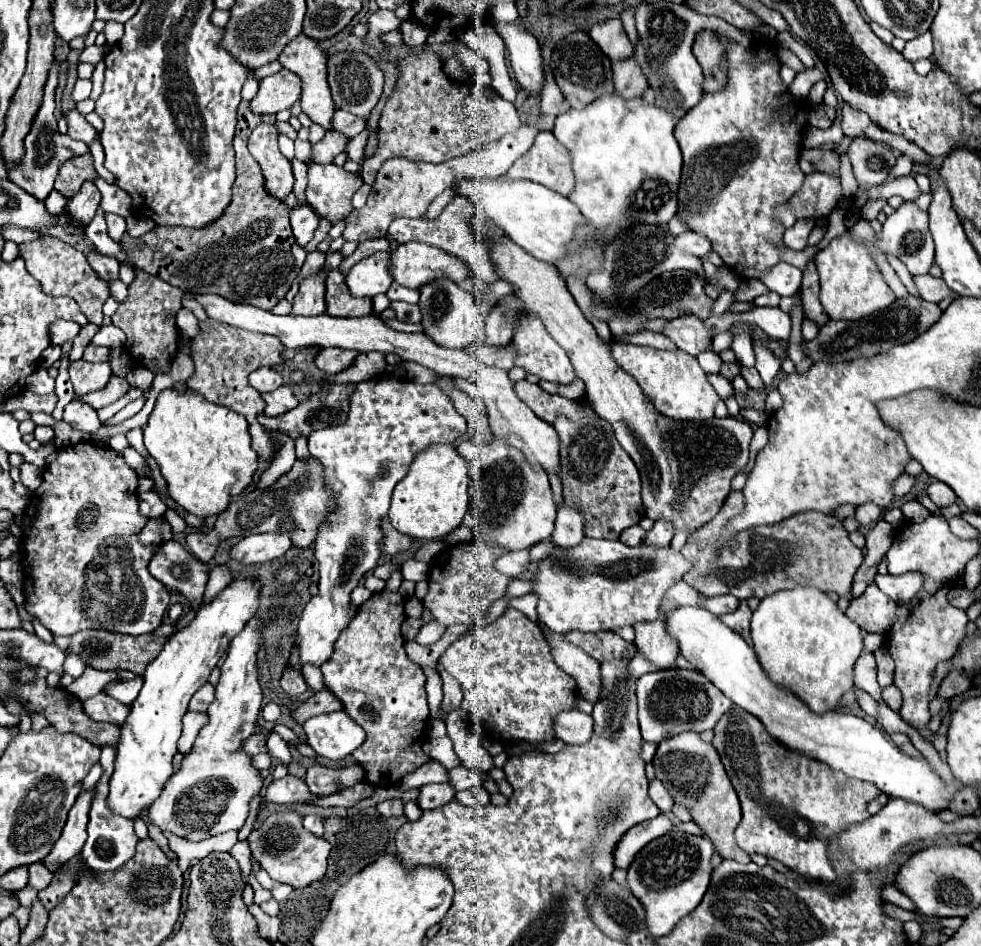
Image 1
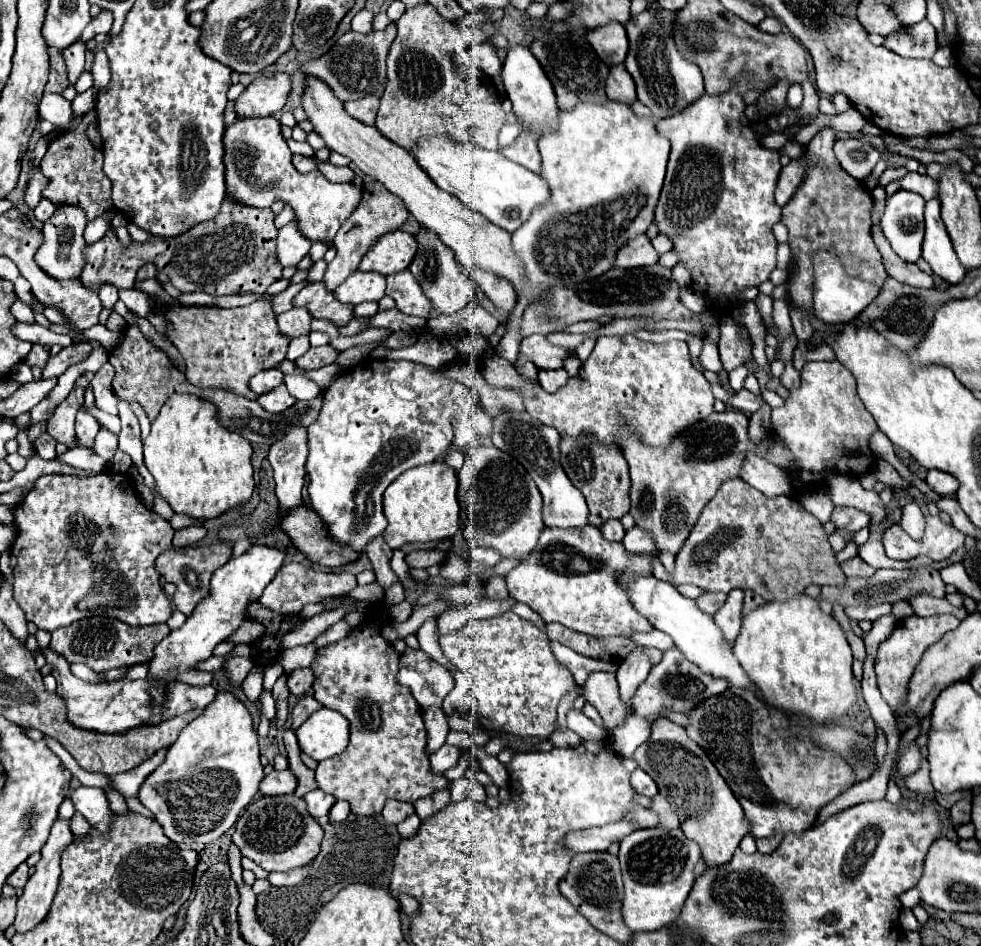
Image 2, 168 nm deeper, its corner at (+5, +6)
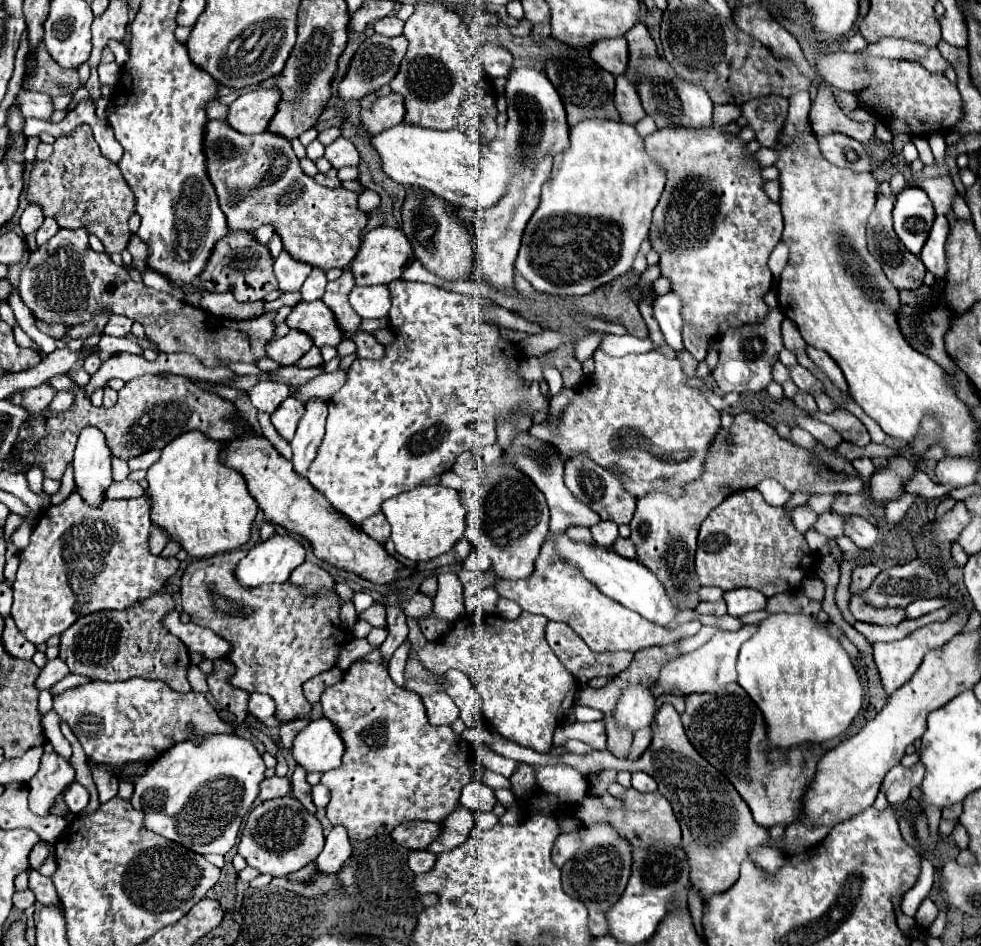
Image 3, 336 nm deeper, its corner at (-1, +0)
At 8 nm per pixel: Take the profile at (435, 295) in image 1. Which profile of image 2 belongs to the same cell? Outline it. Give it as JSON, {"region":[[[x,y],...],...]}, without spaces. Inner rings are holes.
{"region":[[[420,231],[416,235],[418,241],[418,253],[410,265],[410,273],[418,279],[424,295],[432,301],[432,307],[440,311],[442,315],[454,315],[462,311],[470,299],[472,299],[472,281],[460,271],[460,263],[454,257],[454,251],[450,251],[434,231]]]}

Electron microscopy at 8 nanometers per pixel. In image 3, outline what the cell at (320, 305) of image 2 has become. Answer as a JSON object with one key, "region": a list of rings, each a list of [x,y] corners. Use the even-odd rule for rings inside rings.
{"region":[[[300,301],[292,313],[286,317],[286,325],[290,329],[304,331],[316,347],[326,347],[332,345],[336,347],[342,341],[342,331],[336,325],[336,319],[332,311],[324,305],[324,301],[314,301],[306,303]]]}

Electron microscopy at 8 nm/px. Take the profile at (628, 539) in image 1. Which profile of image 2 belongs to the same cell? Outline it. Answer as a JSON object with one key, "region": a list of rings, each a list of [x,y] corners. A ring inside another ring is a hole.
{"region":[[[616,519],[606,521],[606,523],[600,527],[600,531],[602,531],[602,535],[604,535],[608,541],[620,541],[622,535],[626,535],[626,529],[624,529],[622,523],[616,521]]]}

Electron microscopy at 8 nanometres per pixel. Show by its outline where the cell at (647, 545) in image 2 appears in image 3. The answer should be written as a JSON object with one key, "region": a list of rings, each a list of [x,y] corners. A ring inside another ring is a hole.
{"region":[[[618,537],[616,539],[616,545],[612,547],[618,555],[622,555],[622,557],[628,557],[628,559],[634,559],[636,557],[636,549],[634,549],[634,543],[630,541],[630,539],[622,539],[622,537]]]}

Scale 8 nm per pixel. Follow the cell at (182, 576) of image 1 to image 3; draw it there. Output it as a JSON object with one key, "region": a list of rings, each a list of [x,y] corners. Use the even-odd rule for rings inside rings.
{"region":[[[236,549],[236,551],[214,555],[210,559],[192,561],[182,577],[182,609],[192,617],[196,625],[212,629],[216,635],[220,635],[232,645],[232,651],[226,657],[236,667],[234,675],[230,677],[232,687],[242,689],[246,693],[270,695],[276,703],[274,717],[280,723],[308,717],[312,705],[304,699],[302,685],[308,679],[336,665],[344,639],[348,637],[340,621],[338,593],[334,589],[328,589],[328,593],[316,593],[316,597],[308,597],[306,593],[300,593],[300,589],[296,589],[296,585],[292,585],[290,579],[280,585],[260,585],[256,589],[244,589],[236,581],[236,573],[234,573],[244,553],[246,551]]]}

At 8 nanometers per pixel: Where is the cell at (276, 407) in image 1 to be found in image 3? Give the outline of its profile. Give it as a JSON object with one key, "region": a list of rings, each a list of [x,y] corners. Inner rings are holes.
{"region":[[[288,397],[278,409],[276,413],[272,413],[272,425],[276,427],[278,435],[282,439],[286,439],[288,443],[292,441],[294,433],[296,433],[296,423],[304,413],[304,403],[300,403],[294,397]]]}

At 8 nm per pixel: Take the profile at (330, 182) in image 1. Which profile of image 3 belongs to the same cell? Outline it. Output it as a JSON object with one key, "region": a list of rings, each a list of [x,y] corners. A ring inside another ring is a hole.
{"region":[[[208,121],[208,129],[204,129],[204,155],[208,157],[208,177],[216,189],[220,209],[224,209],[230,229],[252,233],[258,227],[272,223],[274,233],[282,239],[284,251],[288,251],[292,259],[322,271],[332,267],[344,269],[356,257],[360,249],[360,233],[368,221],[366,215],[358,209],[358,195],[342,187],[322,187],[312,177],[304,175],[288,139],[266,131],[258,135],[242,135],[228,127],[224,121]]]}

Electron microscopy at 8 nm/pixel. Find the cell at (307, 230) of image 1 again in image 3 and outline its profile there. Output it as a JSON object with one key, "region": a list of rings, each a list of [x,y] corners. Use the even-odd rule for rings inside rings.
{"region":[[[286,251],[280,253],[280,257],[274,261],[274,275],[280,283],[282,293],[294,293],[300,291],[302,283],[310,275],[312,267],[302,265],[300,261],[294,261]]]}

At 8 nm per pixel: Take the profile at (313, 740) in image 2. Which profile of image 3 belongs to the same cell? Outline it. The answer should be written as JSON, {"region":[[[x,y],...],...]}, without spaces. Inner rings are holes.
{"region":[[[328,719],[310,721],[294,739],[292,757],[306,773],[326,773],[342,763],[344,743]]]}

